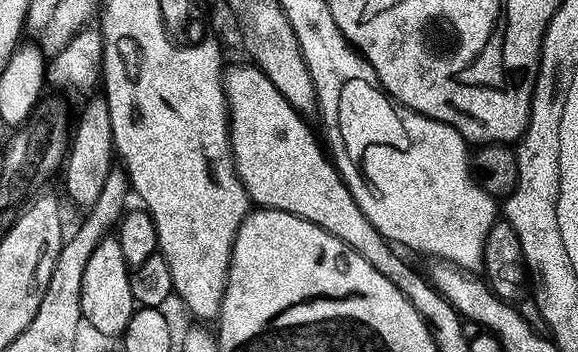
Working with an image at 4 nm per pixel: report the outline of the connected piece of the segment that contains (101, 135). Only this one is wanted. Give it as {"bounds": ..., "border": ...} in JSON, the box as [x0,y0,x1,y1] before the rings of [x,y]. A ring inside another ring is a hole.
{"bounds":[62,94,115,210],"border":[[[102,94],[91,95],[87,100],[89,101],[78,118],[77,126],[75,123],[62,170],[65,178],[64,186],[82,210],[90,209],[100,197],[104,182],[114,167],[115,157],[109,102]]]}

